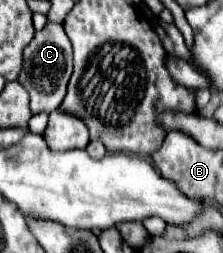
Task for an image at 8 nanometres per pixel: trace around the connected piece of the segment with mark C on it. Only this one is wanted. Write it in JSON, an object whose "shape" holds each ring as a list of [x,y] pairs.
{"shape":[[[49,22],[43,30],[35,32],[33,40],[25,48],[23,68],[21,68],[21,74],[17,76],[17,82],[21,82],[21,86],[25,86],[27,92],[29,92],[33,114],[37,114],[41,110],[51,112],[51,110],[59,108],[59,104],[65,96],[65,88],[67,88],[69,78],[71,78],[71,72],[73,72],[71,42],[69,42],[69,38],[67,38],[61,24]]]}

